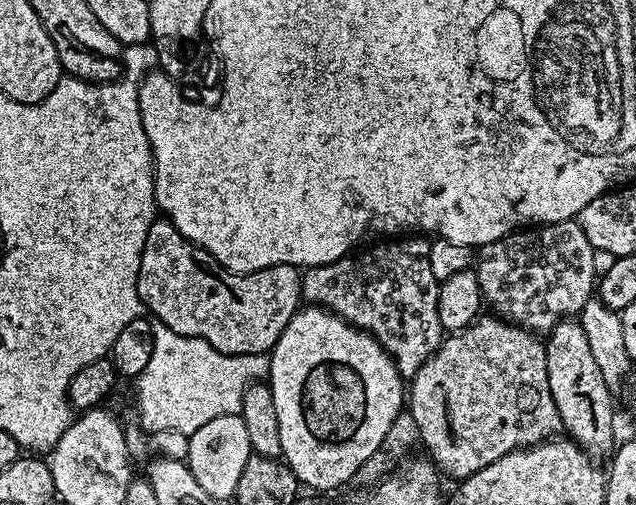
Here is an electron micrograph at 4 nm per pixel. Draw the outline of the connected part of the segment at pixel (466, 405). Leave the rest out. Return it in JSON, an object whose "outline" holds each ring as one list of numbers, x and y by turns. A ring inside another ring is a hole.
{"outline":[[479,316,471,326,443,337,440,348,408,384,408,413,416,420,421,449,430,453,429,461,443,475,451,474,454,480,488,468,492,460,500,460,508,452,553,439,562,430,560,412,556,412,556,400,552,400,552,388,548,388,545,341,503,318,486,317]]}

